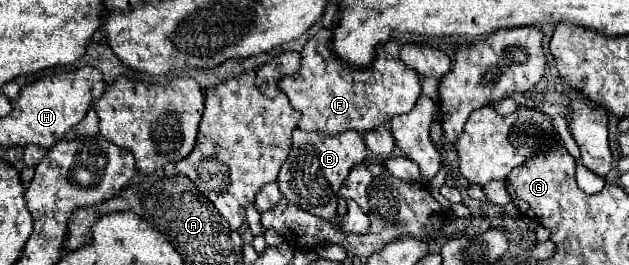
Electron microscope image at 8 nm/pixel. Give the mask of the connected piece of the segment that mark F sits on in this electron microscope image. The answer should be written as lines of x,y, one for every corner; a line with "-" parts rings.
332,29
318,31
302,49
302,63
296,79
284,77
278,83
280,91
288,95
294,109
302,113
298,123
300,131
340,135
352,129
366,133
384,125
396,115
412,111
416,99
422,93
420,79
414,71
404,67
396,41
378,47
374,65
368,69
354,69
338,61
338,57
328,47
330,39

